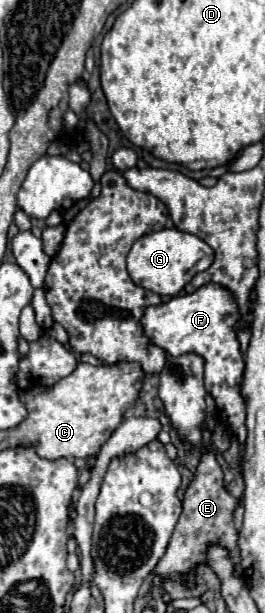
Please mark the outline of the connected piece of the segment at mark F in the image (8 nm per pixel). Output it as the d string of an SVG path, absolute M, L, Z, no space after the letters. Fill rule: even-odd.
M204 284L192 294L174 296L172 300L148 308L142 316L142 326L146 336L164 348L170 356L182 356L188 352L196 352L206 360L204 386L216 402L218 422L244 446L246 440L246 410L244 400L240 396L240 382L244 372L244 356L240 352L240 342L236 336L236 322L240 320L238 304L234 294L220 284Z

